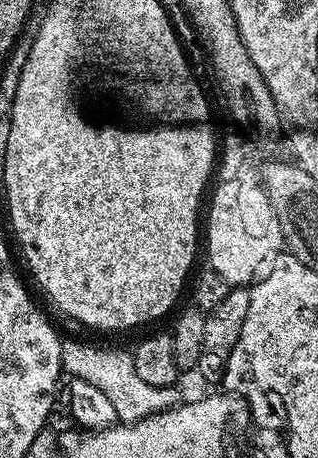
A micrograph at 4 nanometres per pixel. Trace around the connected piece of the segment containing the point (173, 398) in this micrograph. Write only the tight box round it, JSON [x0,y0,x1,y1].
[60,339,182,425]

